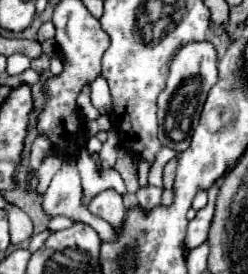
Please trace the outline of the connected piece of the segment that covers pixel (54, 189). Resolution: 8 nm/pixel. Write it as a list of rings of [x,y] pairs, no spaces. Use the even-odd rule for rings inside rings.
[[[66,161],[62,169],[54,175],[44,199],[42,199],[42,209],[48,217],[70,217],[74,221],[82,221],[86,225],[92,225],[102,241],[114,241],[116,231],[110,223],[104,219],[92,215],[82,203],[80,203],[82,187],[80,187],[80,175],[76,169],[74,161]]]

